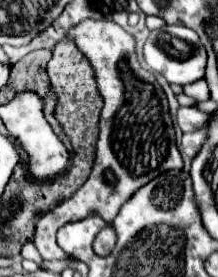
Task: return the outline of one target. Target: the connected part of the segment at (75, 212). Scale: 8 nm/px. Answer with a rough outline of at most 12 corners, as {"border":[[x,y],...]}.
{"border":[[87,19],[67,35],[103,97],[89,179],[47,211],[35,247],[75,259],[59,227],[183,169],[169,105],[135,39]]}

